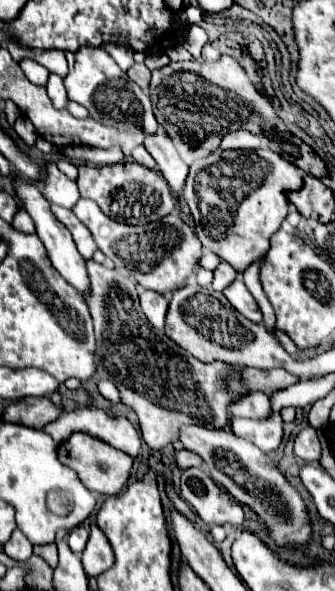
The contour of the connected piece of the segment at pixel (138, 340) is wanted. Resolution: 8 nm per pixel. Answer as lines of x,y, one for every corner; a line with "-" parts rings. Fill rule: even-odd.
87,260
89,272
89,298
87,306
95,322
95,364
97,376
101,380
111,380
119,392
123,404
131,406
141,422
143,440
159,450
177,438
183,424
205,424
207,428
223,428
229,420
229,404
241,394
263,390
271,396
275,390
287,388
297,382
297,376
277,370
257,370
241,368
225,362
205,364
185,350
181,350
173,340
159,332
145,320
139,306
139,294
133,278
117,268
107,268
93,260
-
167,402
173,402
177,410
169,410

